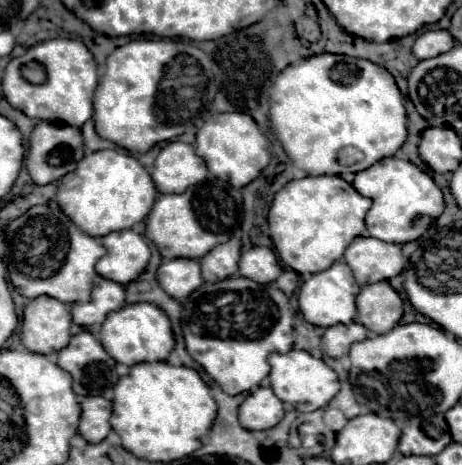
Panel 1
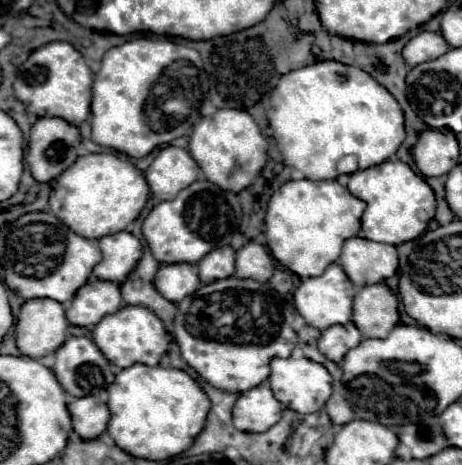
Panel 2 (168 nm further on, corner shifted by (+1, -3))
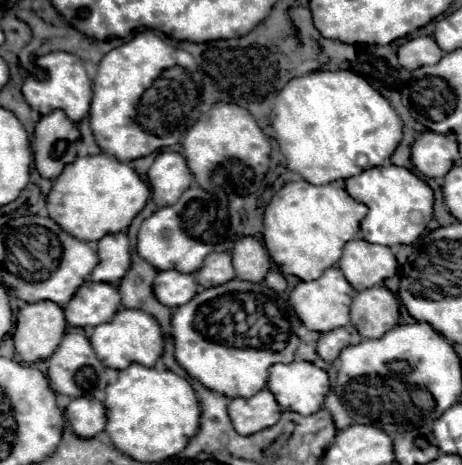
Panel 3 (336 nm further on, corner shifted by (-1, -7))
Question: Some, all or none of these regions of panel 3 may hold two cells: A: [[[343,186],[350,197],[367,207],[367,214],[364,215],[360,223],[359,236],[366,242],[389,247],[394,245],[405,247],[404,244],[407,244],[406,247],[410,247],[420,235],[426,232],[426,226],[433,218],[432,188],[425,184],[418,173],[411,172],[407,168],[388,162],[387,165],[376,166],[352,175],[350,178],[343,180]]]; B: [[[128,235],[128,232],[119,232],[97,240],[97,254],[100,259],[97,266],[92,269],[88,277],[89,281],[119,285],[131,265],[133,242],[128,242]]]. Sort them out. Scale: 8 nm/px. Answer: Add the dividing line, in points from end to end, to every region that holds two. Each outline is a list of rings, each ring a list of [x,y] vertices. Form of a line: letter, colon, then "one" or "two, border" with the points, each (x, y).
A: one
B: one

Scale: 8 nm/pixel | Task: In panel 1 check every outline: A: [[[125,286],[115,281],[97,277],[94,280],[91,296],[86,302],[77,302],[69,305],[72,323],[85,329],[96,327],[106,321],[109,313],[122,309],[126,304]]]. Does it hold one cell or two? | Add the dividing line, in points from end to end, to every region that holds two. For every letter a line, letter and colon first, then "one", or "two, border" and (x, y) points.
A: one

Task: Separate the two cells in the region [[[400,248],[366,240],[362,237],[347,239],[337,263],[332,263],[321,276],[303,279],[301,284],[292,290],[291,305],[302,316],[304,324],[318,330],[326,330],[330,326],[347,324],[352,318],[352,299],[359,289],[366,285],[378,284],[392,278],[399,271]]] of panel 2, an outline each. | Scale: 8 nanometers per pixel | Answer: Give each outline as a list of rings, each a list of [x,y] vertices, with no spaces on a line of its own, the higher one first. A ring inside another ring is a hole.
[[[354,237],[345,241],[338,263],[359,290],[397,274],[400,252],[400,248],[390,244]]]
[[[338,262],[332,263],[321,276],[303,279],[301,284],[292,290],[291,298],[294,296],[294,302],[291,302],[291,305],[302,316],[304,324],[322,331],[330,326],[349,322],[353,314],[352,299],[357,291],[347,274],[343,272],[342,266]]]

